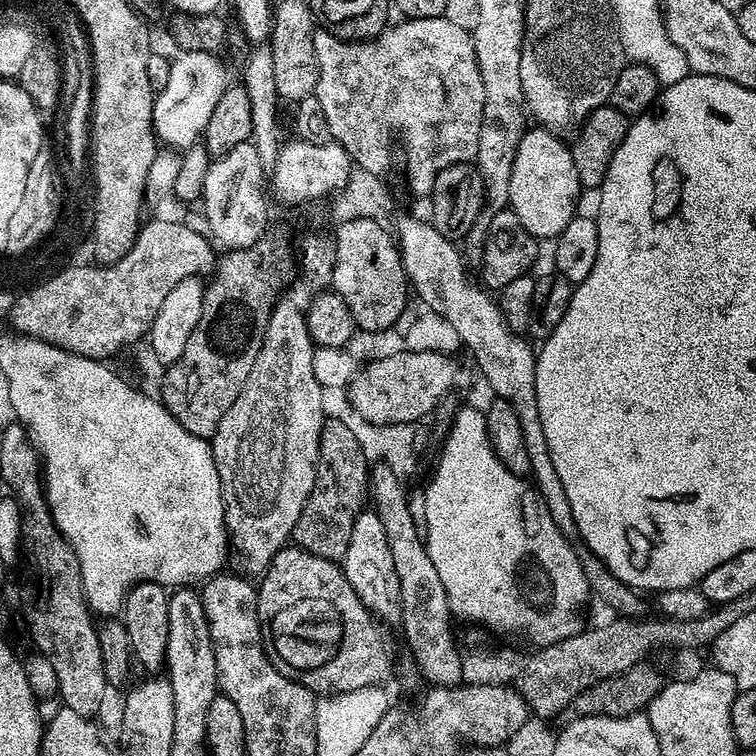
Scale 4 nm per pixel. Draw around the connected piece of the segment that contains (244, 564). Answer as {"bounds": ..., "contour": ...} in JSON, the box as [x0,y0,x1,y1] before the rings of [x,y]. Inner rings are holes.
{"bounds":[210,299,326,578],"contour":[[[277,299],[272,305],[264,341],[258,350],[258,358],[254,358],[254,366],[250,366],[246,386],[242,386],[238,398],[234,398],[234,406],[230,406],[222,422],[218,422],[218,430],[210,441],[224,499],[224,526],[228,529],[230,548],[234,560],[236,556],[240,563],[239,571],[252,578],[265,572],[274,554],[289,543],[298,514],[302,506],[306,506],[306,498],[310,498],[310,490],[316,481],[320,431],[326,419],[322,411],[321,386],[314,378],[312,366],[314,345],[301,305],[284,299]]]}

